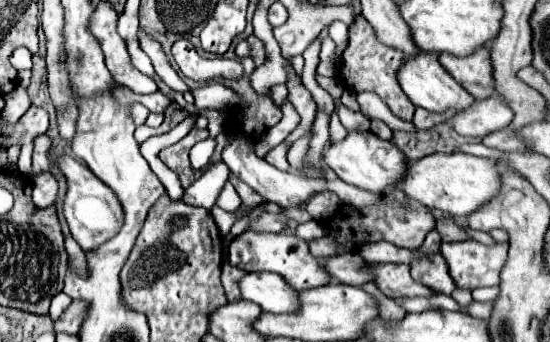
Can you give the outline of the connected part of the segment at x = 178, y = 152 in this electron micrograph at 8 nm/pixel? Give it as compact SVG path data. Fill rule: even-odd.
M192 128L188 136L184 136L180 142L176 142L176 144L172 144L172 146L160 150L160 154L158 154L160 160L162 160L170 170L174 170L174 172L178 174L180 184L182 184L184 190L186 190L192 182L196 182L196 180L200 178L200 174L202 174L202 172L194 172L194 170L190 168L188 152L190 152L190 148L192 148L196 142L206 140L206 136L208 136L206 130L202 132L202 130Z

